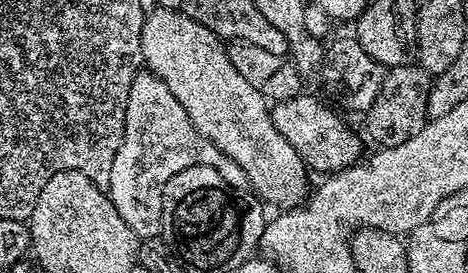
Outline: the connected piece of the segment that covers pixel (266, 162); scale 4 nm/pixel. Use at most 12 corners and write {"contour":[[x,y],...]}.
{"contour":[[227,49],[203,53],[175,99],[196,130],[288,211],[305,160]]}

